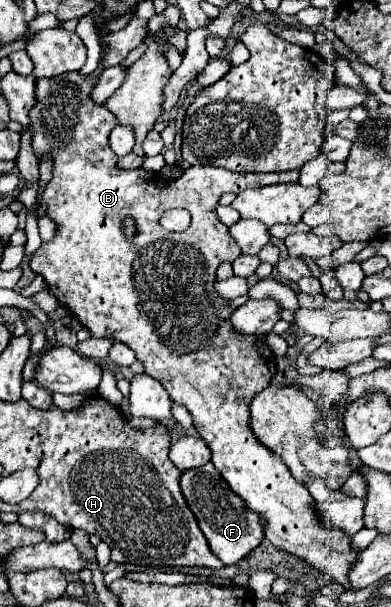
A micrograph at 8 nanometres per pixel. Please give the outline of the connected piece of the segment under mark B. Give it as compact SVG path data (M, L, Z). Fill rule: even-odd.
M99 65L99 67L97 67L93 73L89 73L89 75L83 75L81 71L69 71L69 73L55 75L55 77L51 77L51 79L37 79L37 83L35 83L35 85L37 85L37 89L35 89L37 103L35 103L35 105L31 107L31 111L29 111L31 147L33 147L33 151L35 151L35 155L37 155L39 159L41 159L43 155L51 155L51 159L53 159L53 177L51 177L51 181L45 185L45 191L43 191L43 195L41 195L41 205L47 207L45 213L47 213L47 217L51 217L51 219L57 223L59 231L57 231L57 235L55 235L53 241L43 243L43 245L35 251L35 255L31 257L29 267L31 267L37 275L41 275L41 277L47 281L47 287L49 287L49 291L57 297L57 301L59 301L61 305L69 307L69 309L73 311L73 315L83 323L83 327L87 327L87 329L91 331L91 335L95 335L95 337L105 337L105 335L107 335L107 337L115 337L115 341L121 341L121 343L129 345L129 347L135 351L137 361L143 363L145 373L151 375L151 377L155 377L155 379L167 389L167 393L169 393L169 397L171 397L173 401L183 403L183 405L189 409L189 413L193 415L193 425L195 425L195 429L199 431L199 435L205 439L207 447L209 447L211 453L213 453L213 459L211 459L211 461L213 461L213 465L217 467L217 471L225 477L225 481L227 481L227 485L231 487L231 491L235 491L235 493L245 501L245 505L247 505L251 511L259 513L259 517L261 517L261 521L263 521L263 533L265 533L265 539L271 541L271 545L275 545L277 549L283 549L283 551L287 551L287 553L291 553L291 555L303 559L303 561L309 563L311 567L315 567L315 569L319 569L319 571L331 575L331 577L333 577L337 583L341 583L345 589L351 589L351 587L347 585L347 569L351 567L351 561L355 561L355 551L353 551L351 545L349 545L349 543L351 543L349 537L345 537L343 533L339 533L339 529L323 529L323 525L319 525L319 521L315 521L315 513L311 513L311 501L313 501L313 499L311 499L309 491L305 489L305 485L299 483L299 481L295 481L295 479L291 477L287 465L281 461L279 455L275 455L275 453L271 453L271 449L263 449L263 445L259 445L259 439L255 437L255 433L253 433L253 429L251 429L251 425L249 425L249 423L251 423L249 405L251 405L255 393L259 393L263 387L269 387L273 375L277 373L277 363L275 363L275 359L273 359L273 353L271 353L269 347L265 345L265 337L239 337L239 335L231 329L231 321L229 321L231 311L229 311L229 305L227 305L227 301L225 301L223 297L217 295L217 291L215 291L215 287L213 287L217 267L219 267L221 263L225 263L225 261L233 263L235 257L241 255L241 249L239 249L237 241L231 237L229 229L227 229L227 227L217 219L217 215L215 215L215 207L217 207L221 195L227 193L227 191L241 193L241 191L251 189L251 187L265 187L265 185L273 185L273 183L295 183L295 181L299 181L299 171L261 173L261 175L259 175L259 173L231 173L231 171L227 171L227 169L217 169L217 167L189 167L179 179L175 179L175 181L171 179L171 181L169 181L169 179L163 179L161 173L145 171L143 168L133 170L119 169L119 167L117 167L117 157L115 157L115 153L109 149L109 133L111 133L111 129L119 123L119 119L107 109L105 103L95 103L93 97L91 97L93 87L97 85L97 77L99 77L103 71L105 71L105 67ZM173 207L183 207L183 209L189 209L189 213L191 213L191 219L193 219L193 221L191 221L189 229L183 231L183 233L171 233L171 231L161 229L161 225L159 225L159 217L161 217L161 213L165 213L167 209L173 209ZM125 217L133 217L133 219L137 221L137 235L131 237L131 239L127 239L127 237L121 233L121 225L123 225L123 219L125 219Z

